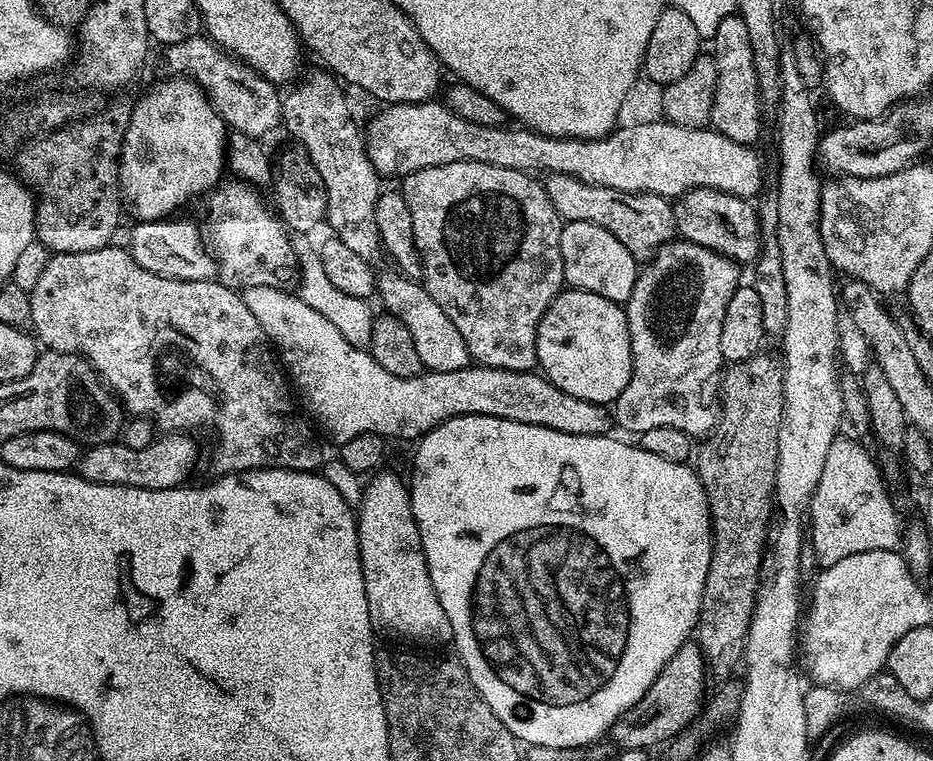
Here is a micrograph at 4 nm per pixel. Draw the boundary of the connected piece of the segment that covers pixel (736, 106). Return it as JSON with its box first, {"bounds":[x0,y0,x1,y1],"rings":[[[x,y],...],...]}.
{"bounds":[711,14,762,145],"rings":[[[739,14],[727,16],[722,20],[714,37],[716,49],[716,69],[718,82],[714,90],[711,127],[726,138],[739,144],[755,145],[760,136],[760,112],[762,101],[758,74],[754,70],[754,50],[750,50],[750,37],[746,31],[746,22]]]}

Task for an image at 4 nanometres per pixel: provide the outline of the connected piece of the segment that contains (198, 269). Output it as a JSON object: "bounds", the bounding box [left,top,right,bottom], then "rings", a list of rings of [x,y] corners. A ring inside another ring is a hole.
{"bounds":[130,218,217,280],"rings":[[[165,218],[133,225],[130,251],[138,266],[162,276],[173,276],[176,280],[210,280],[217,275],[217,264],[206,247],[205,237],[190,221]]]}

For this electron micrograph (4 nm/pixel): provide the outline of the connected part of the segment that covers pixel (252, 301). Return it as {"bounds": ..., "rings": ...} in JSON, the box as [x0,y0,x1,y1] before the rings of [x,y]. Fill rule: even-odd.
{"bounds":[242,285,610,442],"rings":[[[256,285],[250,286],[249,288],[243,289],[242,295],[244,301],[246,302],[246,306],[250,310],[250,314],[254,314],[254,318],[258,318],[258,326],[262,326],[262,330],[264,331],[265,337],[270,341],[273,349],[278,353],[279,359],[282,361],[283,367],[286,369],[287,375],[290,377],[291,383],[292,380],[296,383],[296,388],[298,391],[304,395],[304,400],[308,403],[308,408],[310,411],[313,412],[314,415],[317,416],[318,419],[324,423],[324,428],[328,432],[333,432],[334,435],[337,436],[337,441],[343,442],[349,440],[350,438],[358,438],[358,434],[370,434],[371,432],[375,434],[375,436],[383,436],[385,438],[391,438],[391,436],[397,436],[400,440],[412,440],[415,441],[417,438],[425,436],[426,433],[429,432],[431,428],[436,428],[443,422],[443,420],[449,420],[450,418],[454,418],[455,416],[497,416],[498,418],[506,418],[507,420],[513,420],[514,422],[526,422],[527,424],[533,424],[534,426],[546,426],[550,430],[562,430],[562,434],[590,434],[591,436],[602,436],[605,435],[609,431],[608,428],[608,420],[610,424],[610,412],[605,405],[602,404],[595,404],[594,402],[586,402],[582,398],[574,398],[574,394],[566,394],[566,390],[558,390],[558,386],[554,386],[543,374],[537,374],[535,371],[531,372],[515,372],[514,370],[502,370],[501,368],[486,368],[483,366],[469,366],[467,368],[459,368],[458,370],[447,371],[445,373],[438,373],[438,372],[430,372],[424,370],[421,372],[419,376],[414,377],[399,377],[395,374],[390,374],[389,371],[384,370],[382,366],[375,361],[375,358],[372,357],[371,353],[368,350],[363,348],[355,348],[350,342],[346,342],[346,338],[342,338],[342,334],[338,334],[337,328],[334,326],[334,322],[330,322],[330,318],[322,318],[322,314],[318,314],[318,310],[314,310],[314,306],[306,306],[306,302],[301,300],[299,295],[292,294],[292,296],[287,296],[288,293],[285,291],[283,287],[276,287],[276,286],[268,286],[268,285]]]}

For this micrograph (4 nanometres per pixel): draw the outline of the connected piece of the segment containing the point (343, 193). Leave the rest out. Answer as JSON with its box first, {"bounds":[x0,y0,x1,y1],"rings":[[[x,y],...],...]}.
{"bounds":[282,70,382,262],"rings":[[[327,70],[319,71],[310,73],[304,81],[301,79],[291,89],[293,92],[283,97],[282,124],[285,129],[288,127],[291,139],[309,152],[324,179],[327,211],[336,231],[333,232],[335,239],[346,242],[346,247],[354,250],[354,254],[372,262],[382,252],[378,222],[374,222],[382,177],[370,162],[361,125],[359,128],[354,121],[348,120],[348,100],[344,97],[341,81]]]}

